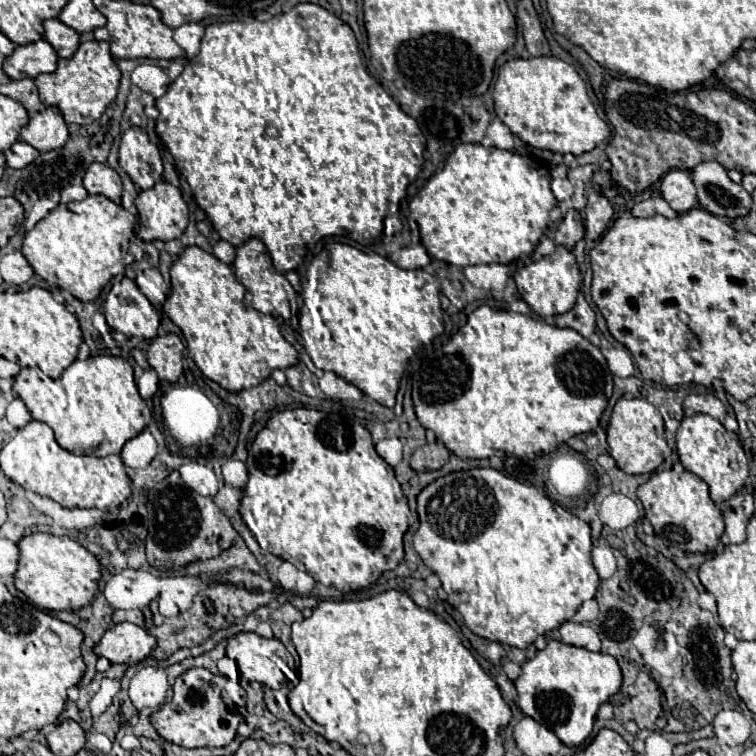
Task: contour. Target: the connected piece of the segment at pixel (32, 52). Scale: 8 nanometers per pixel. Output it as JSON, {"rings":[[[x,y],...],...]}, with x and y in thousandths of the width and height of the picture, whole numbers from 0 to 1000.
{"rings":[[[53,50],[50,56],[21,61],[19,71],[5,79],[5,95],[16,106],[26,103],[48,103],[56,95],[71,95],[74,93],[74,66],[63,53]]]}

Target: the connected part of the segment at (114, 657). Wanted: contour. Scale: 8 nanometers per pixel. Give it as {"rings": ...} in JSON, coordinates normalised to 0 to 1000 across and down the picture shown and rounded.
{"rings":[[[159,823],[132,844],[132,852],[127,852],[124,862],[130,868],[143,870],[148,878],[183,878],[185,873],[196,870],[198,862],[206,857],[206,844],[196,839],[190,831]]]}

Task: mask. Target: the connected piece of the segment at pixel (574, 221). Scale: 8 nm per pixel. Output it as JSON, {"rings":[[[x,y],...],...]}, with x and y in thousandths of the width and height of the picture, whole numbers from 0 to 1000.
{"rings":[[[754,275],[733,307],[733,320],[759,328],[759,323],[770,315],[772,315],[772,288],[770,288],[767,278]]]}

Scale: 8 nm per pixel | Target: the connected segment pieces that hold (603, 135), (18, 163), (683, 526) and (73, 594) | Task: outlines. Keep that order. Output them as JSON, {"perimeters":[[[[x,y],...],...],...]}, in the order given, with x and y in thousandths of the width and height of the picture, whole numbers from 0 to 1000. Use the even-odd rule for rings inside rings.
{"perimeters":[[[[735,74],[672,79],[659,93],[651,127],[659,156],[677,177],[706,196],[767,206],[807,180],[804,164],[788,151],[788,143],[775,124],[772,106],[757,85]]],[[[21,185],[13,198],[5,201],[8,206],[8,217],[13,222],[34,222],[53,201],[48,196],[42,196],[40,190],[34,190],[32,185]]],[[[868,624],[844,646],[844,659],[852,669],[854,688],[860,688],[868,709],[876,712],[884,725],[937,733],[947,725],[958,706],[958,685],[937,653],[937,640],[915,624]]],[[[45,704],[40,709],[32,709],[24,717],[24,728],[26,728],[26,741],[24,741],[24,754],[19,759],[19,775],[34,791],[40,791],[48,802],[53,802],[58,807],[103,807],[103,804],[119,799],[119,794],[124,791],[124,786],[130,780],[132,743],[108,720],[93,714],[90,709],[77,712],[77,709],[69,709],[69,706]]]]}

